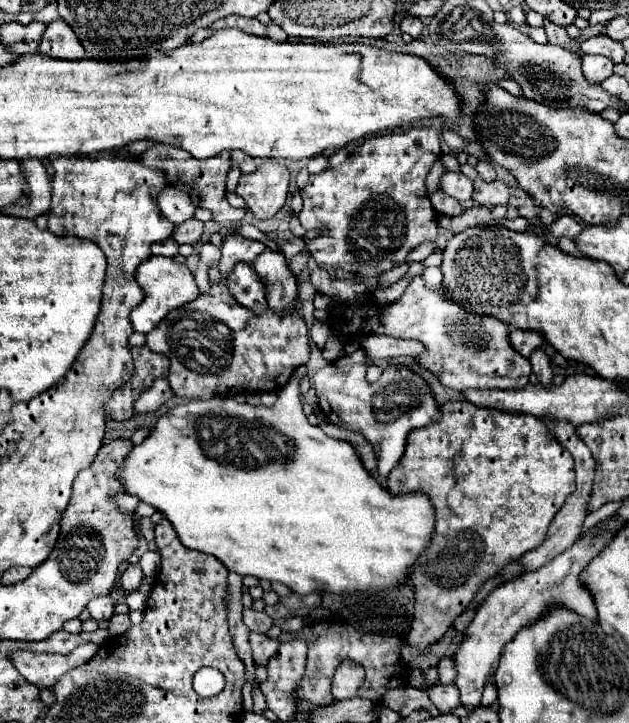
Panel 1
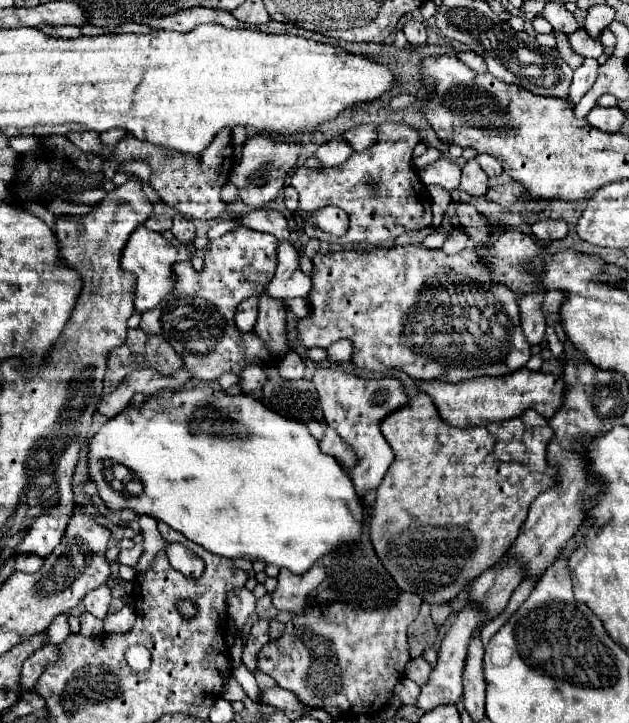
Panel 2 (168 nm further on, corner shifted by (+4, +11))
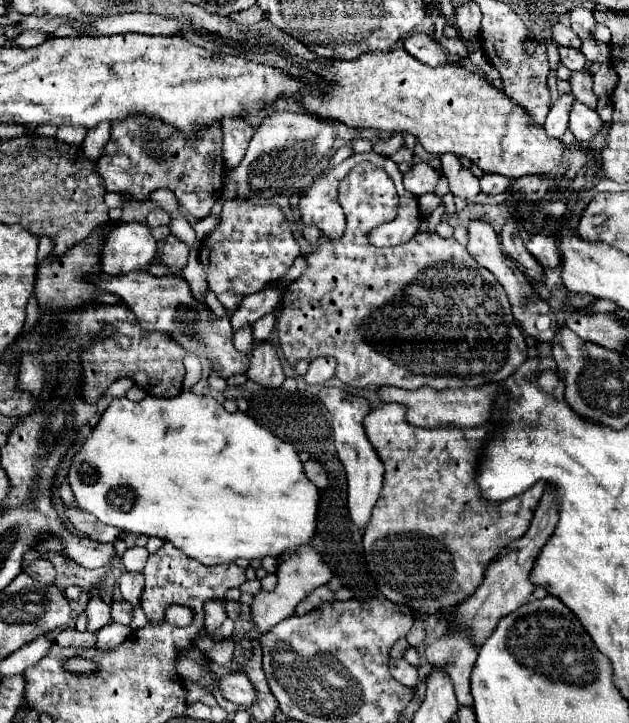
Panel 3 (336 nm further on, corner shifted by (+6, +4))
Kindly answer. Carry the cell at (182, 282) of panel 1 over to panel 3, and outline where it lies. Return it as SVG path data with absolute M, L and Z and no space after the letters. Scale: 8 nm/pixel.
M121 223L113 227L103 243L101 269L107 275L147 271L157 257L157 243L143 223Z

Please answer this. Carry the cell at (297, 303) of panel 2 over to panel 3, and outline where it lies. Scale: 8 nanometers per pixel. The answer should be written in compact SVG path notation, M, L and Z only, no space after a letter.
M273 313L261 317L261 321L253 323L253 337L255 337L255 341L265 341L269 337L269 333L273 331L273 327L275 327L275 315Z

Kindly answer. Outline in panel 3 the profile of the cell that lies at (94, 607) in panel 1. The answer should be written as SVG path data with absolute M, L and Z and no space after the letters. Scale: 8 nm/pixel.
M97 595L97 597L91 597L87 601L87 607L85 607L85 613L87 613L87 631L99 631L103 625L107 625L111 621L109 617L109 605Z

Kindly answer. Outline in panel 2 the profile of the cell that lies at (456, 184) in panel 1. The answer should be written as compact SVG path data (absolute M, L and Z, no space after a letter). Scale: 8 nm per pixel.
M439 158L437 162L425 166L419 172L419 176L421 176L421 180L423 180L425 186L437 184L437 186L441 186L445 190L453 190L453 188L459 188L461 168L459 168L459 164L455 164L449 158Z

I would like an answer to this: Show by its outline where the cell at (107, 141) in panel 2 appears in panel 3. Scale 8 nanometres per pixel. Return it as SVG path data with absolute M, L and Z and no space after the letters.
M101 123L97 129L91 129L83 141L83 149L87 153L87 157L95 163L97 159L101 159L101 151L105 149L105 143L109 141L111 135L111 125L109 123Z

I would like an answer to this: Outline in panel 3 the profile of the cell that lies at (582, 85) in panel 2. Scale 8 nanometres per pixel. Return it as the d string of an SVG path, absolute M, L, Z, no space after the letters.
M561 93L559 99L551 105L551 111L545 119L545 131L551 137L561 137L569 127L569 107L573 107L575 97L573 93Z

